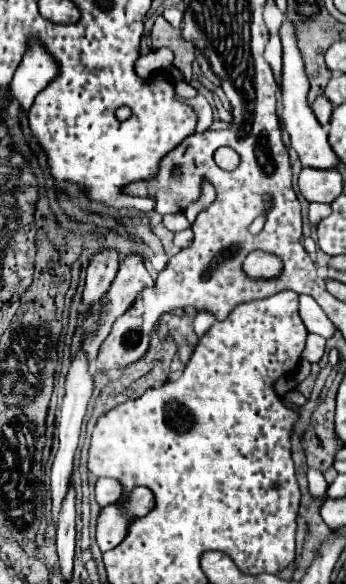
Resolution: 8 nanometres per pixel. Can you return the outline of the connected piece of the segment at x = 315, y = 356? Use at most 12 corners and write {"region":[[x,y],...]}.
{"region":[[309,335],[303,359],[317,363],[325,353],[325,339]]}

